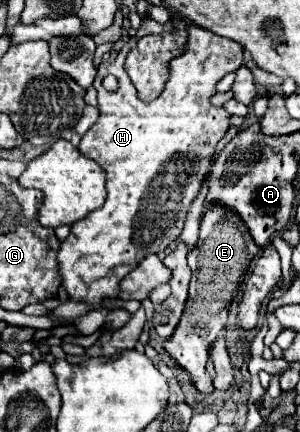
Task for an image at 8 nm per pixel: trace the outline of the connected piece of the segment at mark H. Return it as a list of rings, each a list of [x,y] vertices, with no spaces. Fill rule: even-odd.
[[[146,18],[136,36],[132,36],[124,48],[118,52],[114,62],[102,62],[98,68],[98,76],[94,80],[94,88],[98,90],[98,120],[90,126],[90,130],[80,140],[80,152],[90,160],[98,162],[106,170],[106,202],[102,208],[94,210],[80,222],[72,224],[68,238],[62,242],[58,252],[62,284],[66,292],[76,302],[86,304],[102,304],[104,298],[116,298],[120,280],[130,274],[148,254],[160,252],[160,244],[168,244],[182,234],[186,214],[190,212],[190,204],[196,200],[202,180],[210,170],[210,158],[216,152],[216,144],[230,128],[230,114],[224,108],[216,108],[210,104],[212,94],[216,94],[216,82],[224,78],[228,72],[234,72],[242,66],[244,48],[234,40],[222,38],[198,26],[190,26],[190,38],[186,44],[186,52],[172,60],[172,74],[166,84],[166,90],[152,102],[142,102],[138,98],[134,84],[130,82],[124,60],[128,50],[146,34],[162,32],[164,26],[152,18]],[[114,74],[118,78],[118,90],[108,92],[102,86],[102,80]]]

